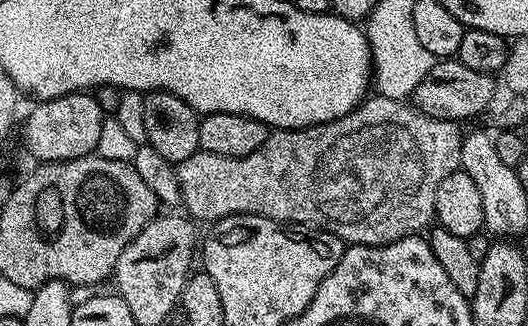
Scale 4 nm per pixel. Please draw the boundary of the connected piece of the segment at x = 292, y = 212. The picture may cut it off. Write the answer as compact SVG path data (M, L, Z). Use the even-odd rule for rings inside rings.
M374 94L372 97L362 99L356 107L338 119L332 119L314 127L274 130L267 137L267 141L263 141L263 145L259 145L259 149L255 149L255 153L247 153L247 157L223 157L219 153L207 153L198 149L191 157L187 157L187 161L176 164L175 167L181 190L180 206L197 221L200 219L216 221L225 219L228 215L262 215L268 219L278 219L280 223L300 223L303 227L316 227L318 231L326 231L339 237L341 242L346 245L382 247L408 235L424 232L434 222L435 193L439 193L439 181L443 181L443 177L447 177L461 166L463 131L457 127L460 126L456 122L448 119L433 119L408 102Z

